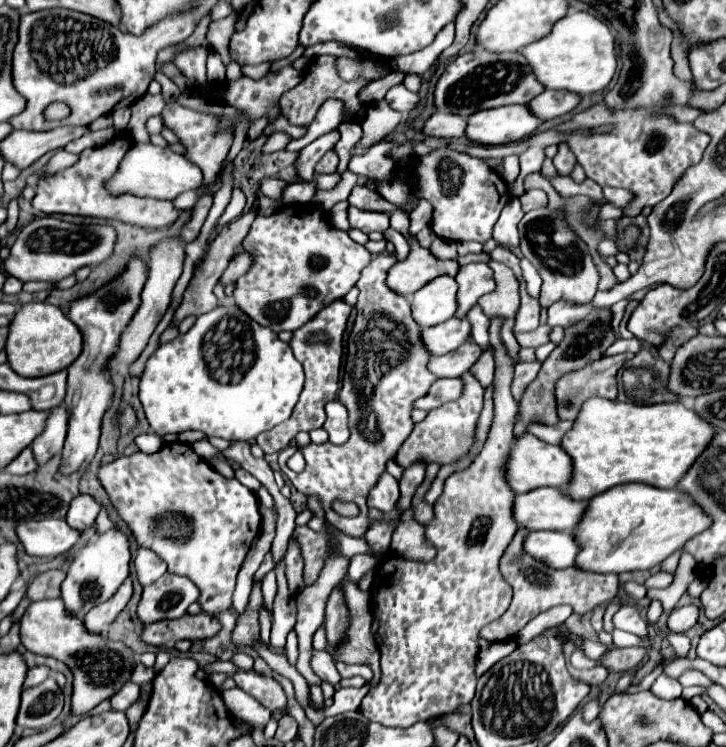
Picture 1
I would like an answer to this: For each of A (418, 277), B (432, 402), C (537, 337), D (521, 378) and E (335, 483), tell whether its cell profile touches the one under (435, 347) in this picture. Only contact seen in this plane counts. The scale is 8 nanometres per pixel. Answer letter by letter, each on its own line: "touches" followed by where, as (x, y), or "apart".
A: apart
B: apart
C: apart
D: apart
E: touches (424, 344)

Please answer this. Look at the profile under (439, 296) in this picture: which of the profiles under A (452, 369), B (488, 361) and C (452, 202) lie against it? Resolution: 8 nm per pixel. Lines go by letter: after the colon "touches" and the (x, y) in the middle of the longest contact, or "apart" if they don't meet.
A: apart
B: apart
C: apart

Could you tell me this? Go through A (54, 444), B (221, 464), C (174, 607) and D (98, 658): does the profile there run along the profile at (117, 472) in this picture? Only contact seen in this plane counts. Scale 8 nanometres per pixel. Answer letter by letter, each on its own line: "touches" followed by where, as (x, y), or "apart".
A: apart
B: touches (218, 472)
C: touches (188, 579)
D: apart

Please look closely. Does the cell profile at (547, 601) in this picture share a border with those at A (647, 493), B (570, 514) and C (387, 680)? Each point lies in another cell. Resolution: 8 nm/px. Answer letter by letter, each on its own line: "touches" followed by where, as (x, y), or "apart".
A: touches (596, 571)
B: touches (524, 527)
C: touches (504, 581)

